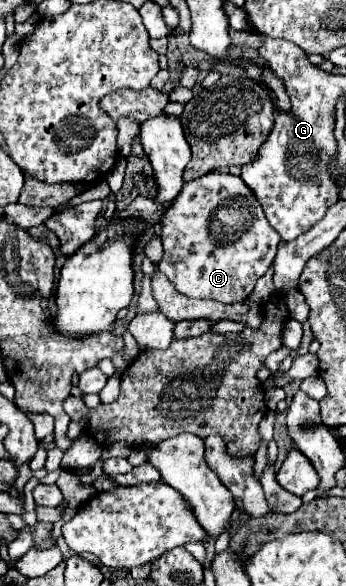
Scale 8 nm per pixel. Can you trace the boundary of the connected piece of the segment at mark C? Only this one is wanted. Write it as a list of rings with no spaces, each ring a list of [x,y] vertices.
[[[209,172],[193,182],[185,182],[177,200],[163,214],[159,224],[163,230],[165,256],[159,264],[159,272],[169,278],[179,294],[223,304],[243,302],[253,292],[255,282],[269,270],[281,238],[271,230],[263,212],[251,212],[253,218],[243,226],[239,238],[221,242],[219,236],[211,234],[211,220],[217,210],[235,198],[239,198],[239,176]]]

